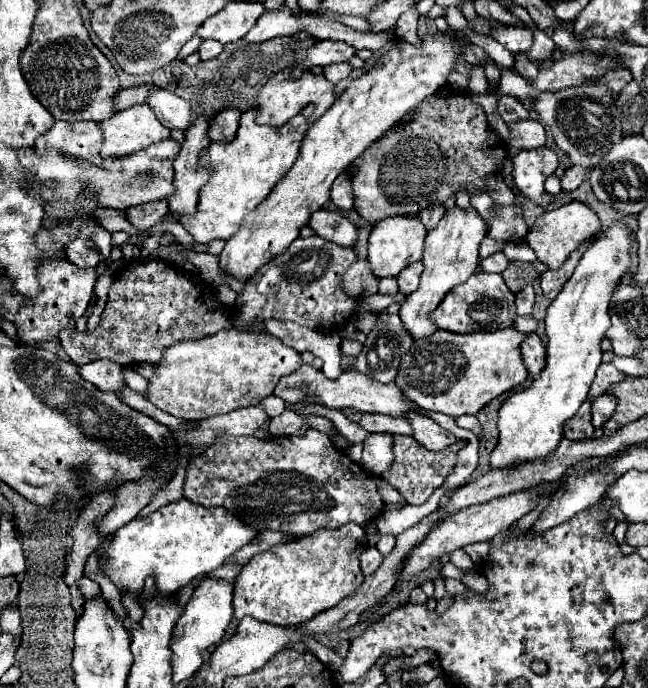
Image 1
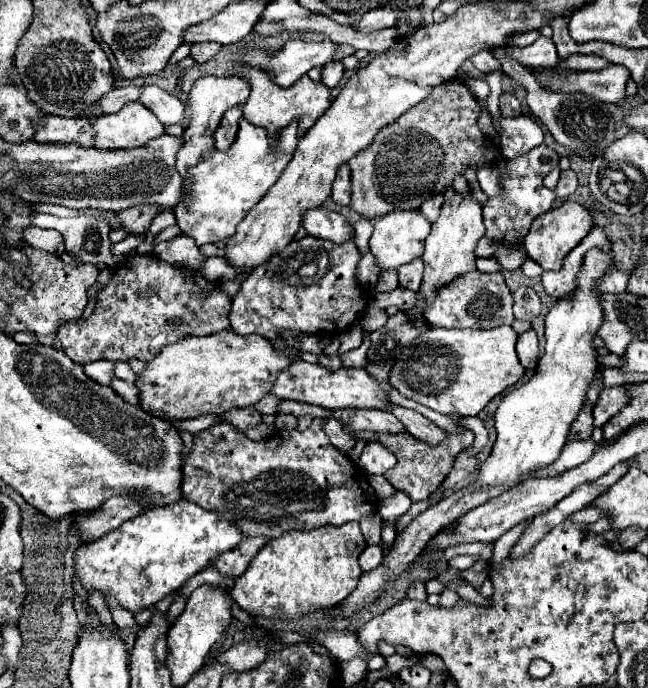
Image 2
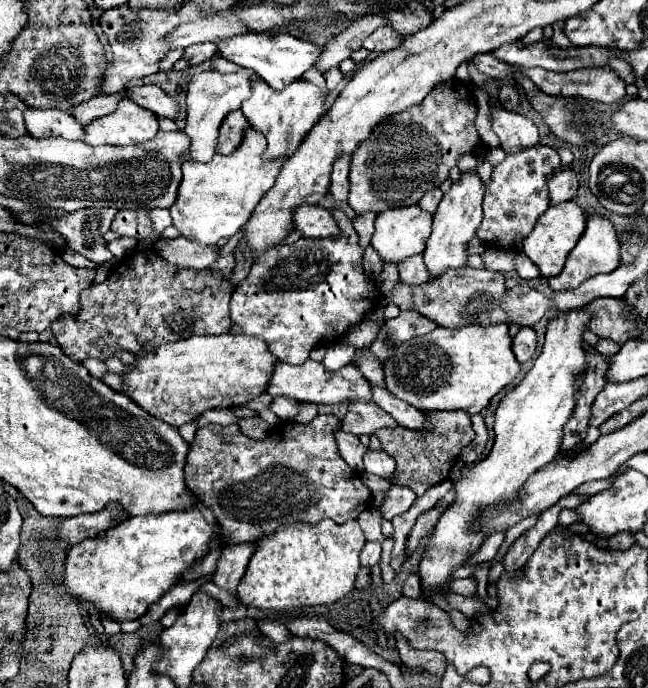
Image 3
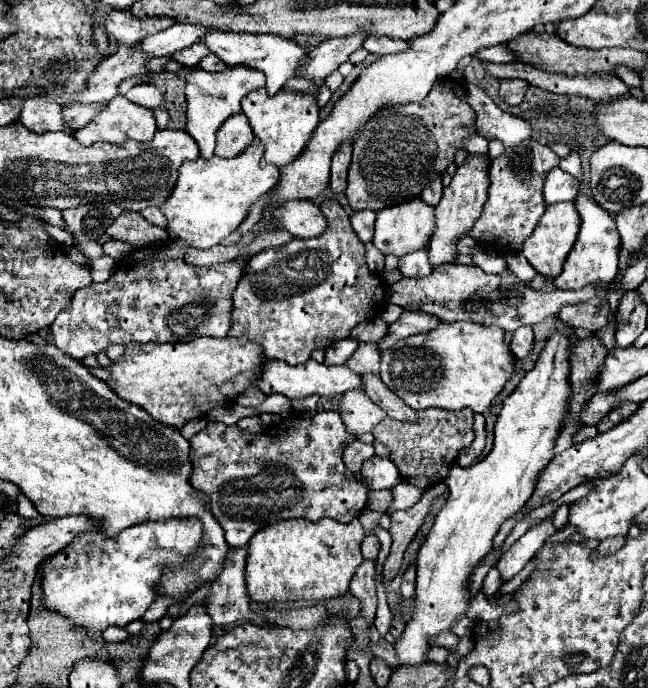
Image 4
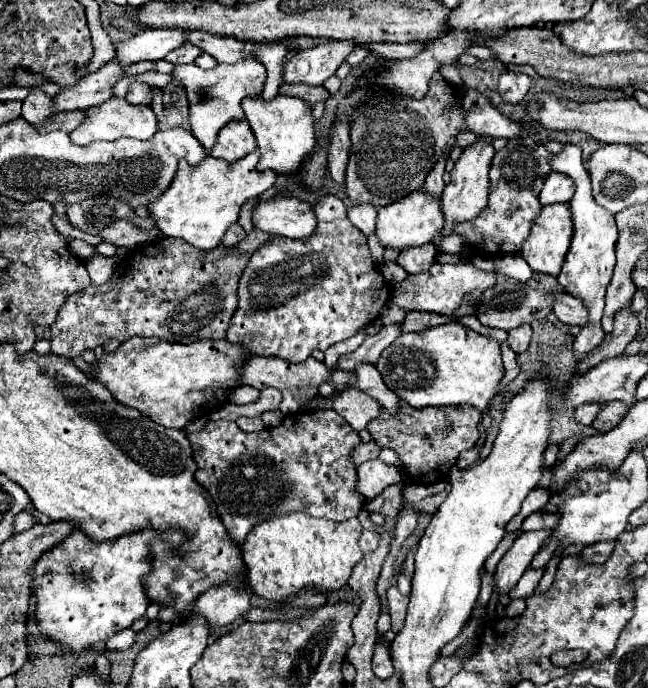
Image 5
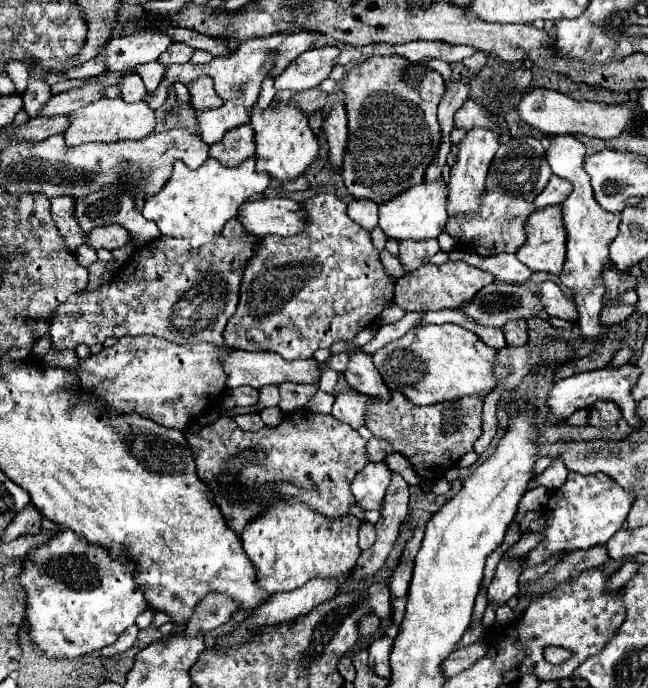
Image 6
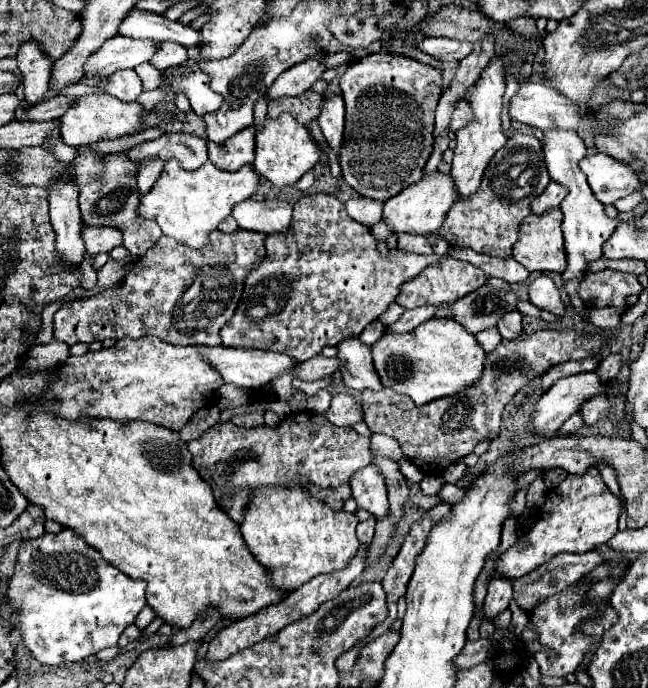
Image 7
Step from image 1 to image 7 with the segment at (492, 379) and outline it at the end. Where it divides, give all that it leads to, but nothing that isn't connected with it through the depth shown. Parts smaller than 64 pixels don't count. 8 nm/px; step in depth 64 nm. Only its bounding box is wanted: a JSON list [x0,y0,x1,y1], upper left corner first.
[372,318,486,406]

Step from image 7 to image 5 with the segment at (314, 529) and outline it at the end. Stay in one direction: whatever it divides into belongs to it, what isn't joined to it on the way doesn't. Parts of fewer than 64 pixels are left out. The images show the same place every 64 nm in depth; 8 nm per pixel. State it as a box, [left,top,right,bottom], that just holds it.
[242,512,362,602]

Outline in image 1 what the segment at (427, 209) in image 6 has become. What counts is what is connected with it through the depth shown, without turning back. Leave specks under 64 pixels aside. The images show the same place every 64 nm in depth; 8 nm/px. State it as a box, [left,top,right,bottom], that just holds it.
[368,216,428,278]

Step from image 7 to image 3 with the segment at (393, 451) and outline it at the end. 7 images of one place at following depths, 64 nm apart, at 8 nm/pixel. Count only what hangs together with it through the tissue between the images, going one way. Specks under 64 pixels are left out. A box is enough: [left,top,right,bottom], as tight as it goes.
[336,432,368,472]

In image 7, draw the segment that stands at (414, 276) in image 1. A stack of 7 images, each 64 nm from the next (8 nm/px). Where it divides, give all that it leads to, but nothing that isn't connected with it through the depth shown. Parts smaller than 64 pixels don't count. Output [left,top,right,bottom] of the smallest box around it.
[396,234,448,256]

